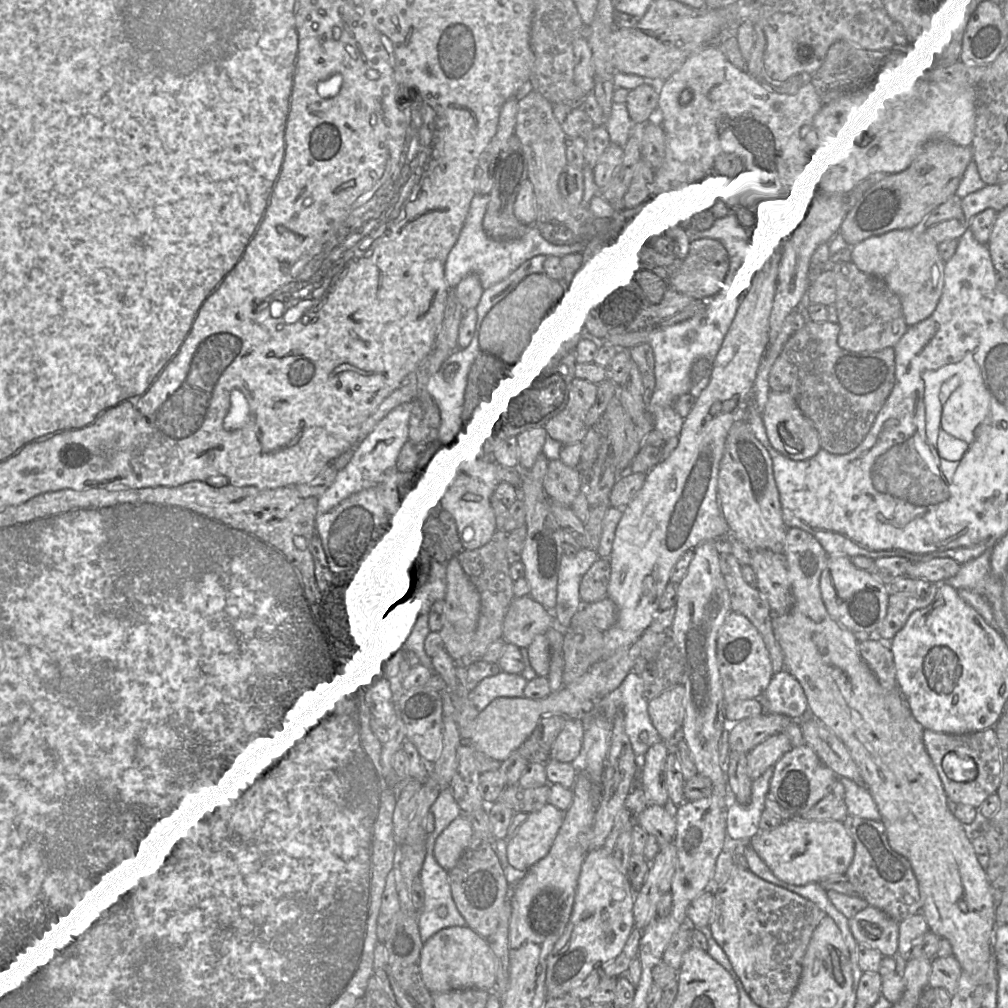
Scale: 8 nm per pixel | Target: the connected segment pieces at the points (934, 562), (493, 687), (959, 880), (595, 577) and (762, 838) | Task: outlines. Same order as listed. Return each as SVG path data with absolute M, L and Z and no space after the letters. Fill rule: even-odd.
M934 557L928 560L911 561L908 576L921 578L933 583L942 583L955 576L961 564L949 557Z
M499 672L485 677L468 691L469 701L480 711L491 701L503 696L522 696L528 680L519 674Z
M787 528L784 557L794 604L787 614L773 618L773 629L784 654L785 671L802 686L809 715L841 739L857 765L862 783L871 793L884 819L890 846L908 859L918 880L922 915L929 931L950 943L952 955L960 963L962 973L983 971L991 956L991 937L997 924L997 903L993 897L992 884L978 862L967 825L961 823L948 807L950 801L923 743L925 729L912 715L899 688L888 691L878 682L860 655L860 640L855 634L829 615L819 586L829 554L819 541L803 529Z
M598 557L582 577L579 596L583 604L588 604L608 596L611 574L609 558Z
M788 820L771 830L760 830L746 842L775 877L793 885L818 883L832 875L844 875L854 857L854 844L842 820Z

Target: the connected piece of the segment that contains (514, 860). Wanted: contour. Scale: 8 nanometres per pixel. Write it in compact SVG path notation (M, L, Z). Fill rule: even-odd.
M551 804L527 813L526 820L505 839L508 863L517 870L526 871L543 859L564 820L564 811Z

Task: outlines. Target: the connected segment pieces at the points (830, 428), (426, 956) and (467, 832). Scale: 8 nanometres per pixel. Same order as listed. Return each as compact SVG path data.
M809 320L802 328L792 329L771 366L768 383L771 390L793 396L802 413L814 424L821 449L832 454L847 454L863 441L894 387L895 352L894 347L862 352L843 349L837 342L839 331L839 324L828 320Z
M467 925L443 928L432 935L424 942L418 965L431 993L463 988L492 990L496 983L496 959L487 939Z
M465 815L457 817L435 839L433 846L435 860L442 868L451 870L473 837L473 830Z

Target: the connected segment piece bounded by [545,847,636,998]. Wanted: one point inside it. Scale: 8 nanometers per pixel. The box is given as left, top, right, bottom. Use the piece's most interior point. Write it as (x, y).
(602, 919)

